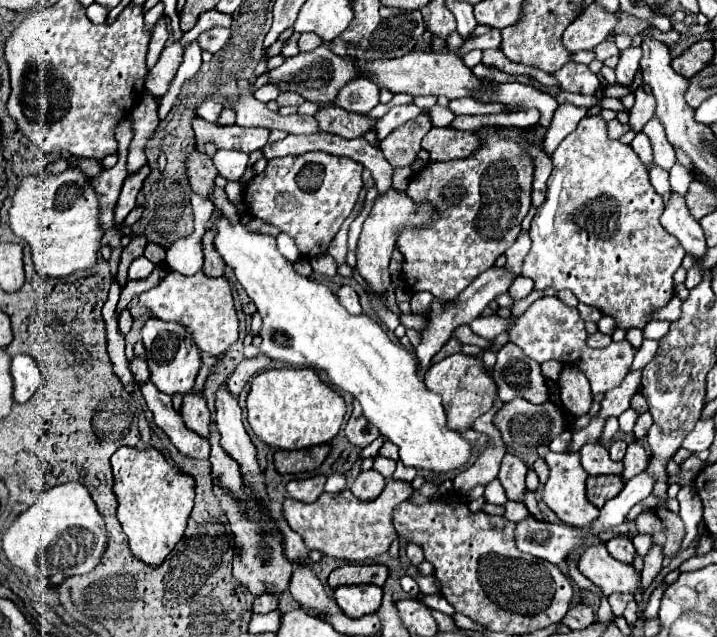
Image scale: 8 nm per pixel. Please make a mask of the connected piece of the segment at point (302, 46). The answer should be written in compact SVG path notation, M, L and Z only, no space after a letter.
M302 33L298 40L300 52L312 51L312 49L315 49L322 44L322 39L315 33Z

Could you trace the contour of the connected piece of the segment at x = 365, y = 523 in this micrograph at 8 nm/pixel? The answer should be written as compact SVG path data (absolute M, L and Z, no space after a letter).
M386 481L384 493L376 501L364 503L358 497L352 495L352 491L340 491L340 493L322 493L314 503L302 503L296 499L286 499L284 519L288 525L304 539L304 545L308 549L318 549L320 553L344 559L350 563L362 563L366 559L374 559L378 555L388 553L392 541L396 539L396 531L392 527L392 509L412 497L416 489L408 481Z

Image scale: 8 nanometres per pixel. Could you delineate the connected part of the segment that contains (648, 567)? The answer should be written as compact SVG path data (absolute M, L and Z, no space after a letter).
M652 545L652 547L648 549L648 553L644 555L644 569L642 569L642 587L644 587L644 589L646 589L646 587L654 581L654 577L660 573L660 569L662 569L662 559L664 559L664 555L662 555L660 545Z

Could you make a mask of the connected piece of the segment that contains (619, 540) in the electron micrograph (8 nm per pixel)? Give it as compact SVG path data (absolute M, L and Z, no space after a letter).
M612 537L610 541L606 541L606 549L608 549L608 553L610 553L614 559L632 563L634 545L632 545L630 537Z

